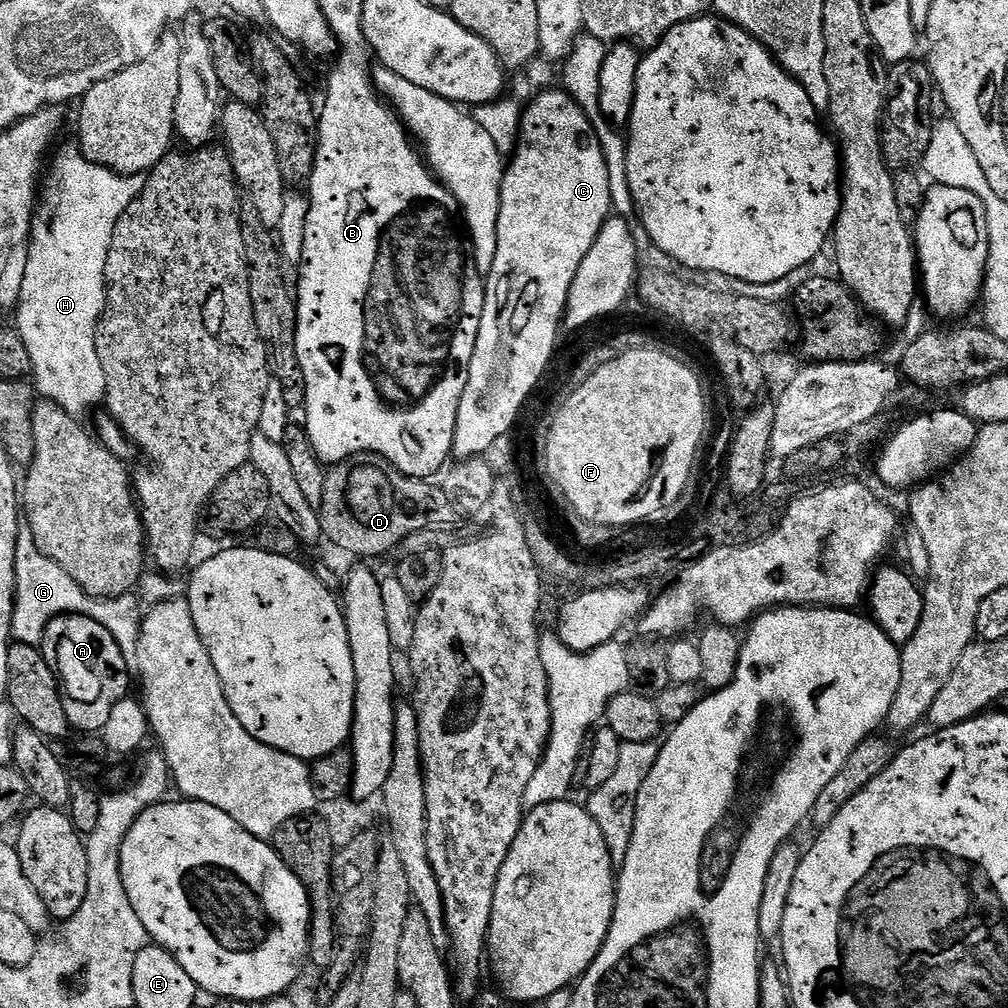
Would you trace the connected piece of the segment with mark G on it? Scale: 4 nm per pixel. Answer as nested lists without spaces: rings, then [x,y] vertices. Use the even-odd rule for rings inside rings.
[[[21,526],[18,530],[18,542],[14,554],[14,574],[16,575],[16,601],[12,611],[12,640],[15,643],[39,645],[44,639],[44,631],[48,623],[59,616],[89,616],[94,618],[94,622],[98,622],[102,626],[106,626],[106,630],[110,630],[110,634],[114,636],[114,642],[118,642],[128,665],[135,665],[138,658],[138,638],[146,611],[145,605],[141,603],[136,594],[108,599],[91,597],[90,594],[86,594],[82,590],[82,586],[78,586],[78,582],[74,582],[74,578],[70,578],[70,574],[66,574],[66,570],[62,570],[62,566],[58,566],[58,562],[46,558],[46,554],[42,554],[38,550],[38,546],[34,542],[34,534],[26,526]]]

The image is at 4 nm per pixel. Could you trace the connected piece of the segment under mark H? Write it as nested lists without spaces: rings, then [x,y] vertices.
[[[72,143],[61,150],[49,172],[47,169],[34,209],[26,278],[22,278],[22,294],[14,309],[14,327],[22,342],[26,342],[26,351],[30,354],[30,376],[35,391],[39,395],[41,392],[47,403],[58,405],[63,412],[75,418],[82,417],[83,412],[90,411],[104,399],[106,374],[96,349],[96,328],[100,325],[100,315],[104,313],[106,258],[118,218],[122,218],[126,206],[130,206],[143,189],[143,183],[138,182],[137,177],[119,176],[117,172],[92,164]]]

